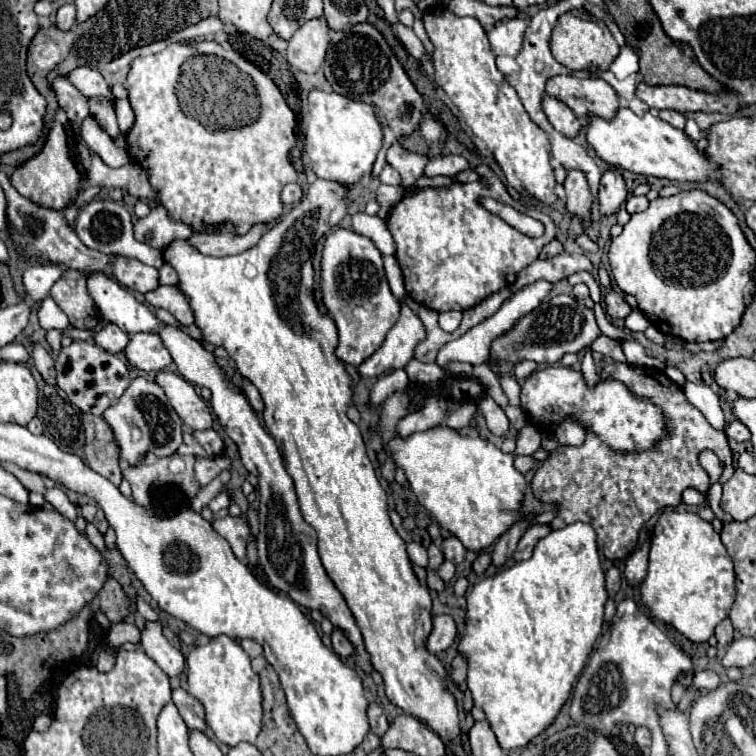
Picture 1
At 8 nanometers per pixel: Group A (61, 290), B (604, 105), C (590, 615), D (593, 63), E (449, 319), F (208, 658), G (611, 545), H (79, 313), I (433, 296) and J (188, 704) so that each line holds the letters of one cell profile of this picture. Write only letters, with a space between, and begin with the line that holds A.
A H
B
C
D
E
F
G
I
J

